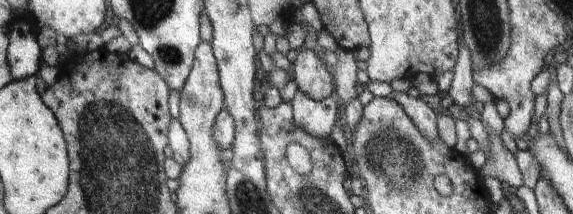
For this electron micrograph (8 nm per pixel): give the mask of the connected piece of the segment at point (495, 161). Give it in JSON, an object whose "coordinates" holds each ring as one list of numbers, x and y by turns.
{"coordinates":[[489,135,491,152,486,165,481,168,484,177,496,178,518,189,524,185,515,156,512,155,501,142,500,135]]}

